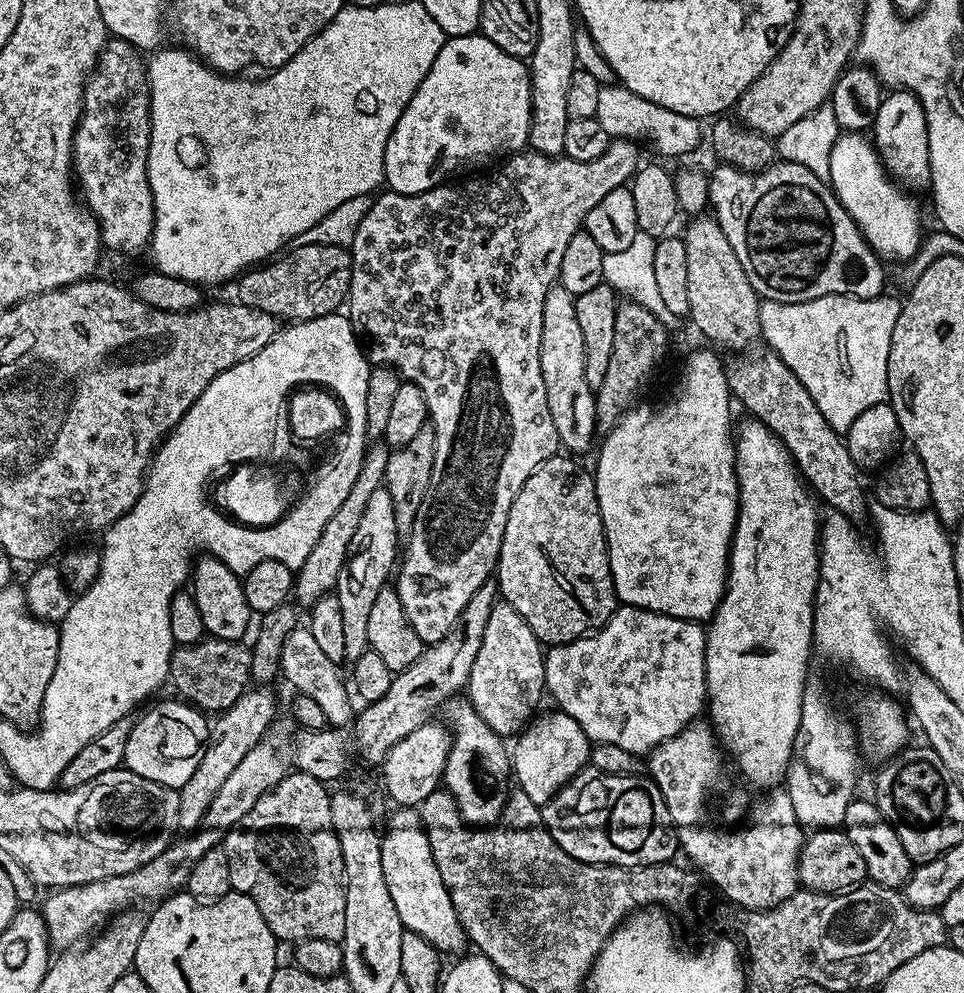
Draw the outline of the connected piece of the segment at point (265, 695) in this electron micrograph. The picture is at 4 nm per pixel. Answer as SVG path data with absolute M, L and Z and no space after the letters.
M256 686L244 691L238 698L238 702L234 702L234 706L219 713L211 721L208 743L204 746L204 753L198 762L198 767L178 790L180 794L178 829L196 830L203 825L206 810L210 810L210 802L214 802L218 790L222 790L226 778L230 778L230 774L234 774L234 766L238 766L238 762L242 762L242 758L246 758L246 754L250 754L250 750L254 750L254 746L269 735L270 729L277 719L276 700L272 697L272 690L268 686Z

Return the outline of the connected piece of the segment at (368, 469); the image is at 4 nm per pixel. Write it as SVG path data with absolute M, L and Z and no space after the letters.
M383 442L371 443L365 449L364 462L359 468L358 477L355 478L349 494L347 494L345 501L338 506L334 516L327 522L325 529L322 530L322 536L318 538L314 548L310 550L309 557L296 570L292 598L301 609L303 609L302 607L304 610L311 609L318 598L335 589L338 574L341 573L341 568L348 557L350 539L354 538L354 533L358 530L359 519L362 518L362 513L366 510L367 499L370 498L370 494L376 492L383 485L389 454L390 449Z

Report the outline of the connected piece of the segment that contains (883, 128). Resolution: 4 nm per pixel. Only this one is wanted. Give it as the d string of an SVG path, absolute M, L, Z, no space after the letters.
M892 90L878 106L878 118L874 118L870 139L876 145L880 161L888 175L905 190L927 189L932 182L932 155L928 145L926 110L914 92Z

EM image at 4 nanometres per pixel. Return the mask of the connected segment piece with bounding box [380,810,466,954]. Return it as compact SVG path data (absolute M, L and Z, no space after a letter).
M396 810L392 824L393 828L383 833L380 849L386 890L390 890L390 898L394 898L394 910L398 910L398 918L407 931L422 934L422 938L426 938L426 942L434 945L441 954L463 953L466 948L464 928L454 910L452 894L446 890L442 874L438 874L428 836L420 825L419 811Z

